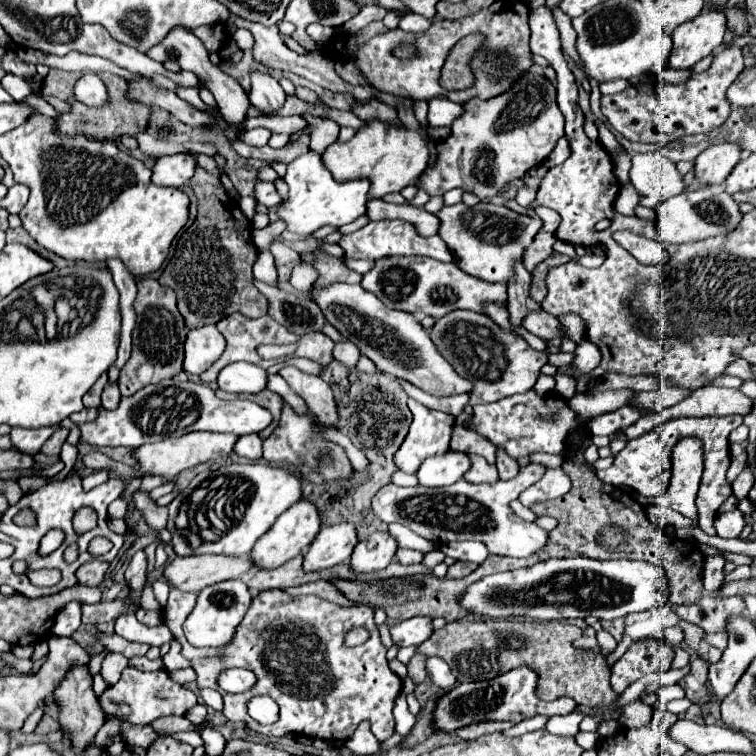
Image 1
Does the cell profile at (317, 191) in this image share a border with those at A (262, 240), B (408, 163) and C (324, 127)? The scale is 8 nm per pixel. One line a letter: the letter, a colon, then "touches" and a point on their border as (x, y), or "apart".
A: touches (284, 223)
B: touches (347, 181)
C: touches (316, 152)

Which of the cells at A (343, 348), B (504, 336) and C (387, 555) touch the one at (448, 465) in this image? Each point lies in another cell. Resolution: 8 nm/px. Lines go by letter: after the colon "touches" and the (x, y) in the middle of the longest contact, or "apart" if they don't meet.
A: apart
B: apart
C: apart

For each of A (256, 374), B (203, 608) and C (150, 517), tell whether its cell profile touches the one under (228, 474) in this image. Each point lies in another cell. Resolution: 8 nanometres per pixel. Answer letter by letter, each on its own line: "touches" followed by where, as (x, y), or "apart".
A: apart
B: apart
C: touches (167, 516)

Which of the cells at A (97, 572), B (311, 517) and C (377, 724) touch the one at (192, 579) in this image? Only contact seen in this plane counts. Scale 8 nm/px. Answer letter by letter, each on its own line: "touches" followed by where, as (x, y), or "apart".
A: apart
B: touches (250, 561)
C: touches (183, 591)

